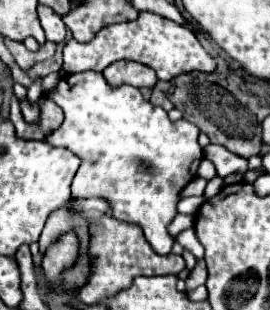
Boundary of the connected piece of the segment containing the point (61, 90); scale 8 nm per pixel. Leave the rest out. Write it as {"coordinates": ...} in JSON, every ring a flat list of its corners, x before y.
{"coordinates":[[76,73,68,79,62,75,58,87,48,97,54,99,66,115,60,129,48,137,48,143,66,147,82,159,82,167,72,181,72,197,108,199,116,219,138,225,152,249,158,255,168,255,174,239,168,235,166,225,176,215,180,191,196,177,198,165,204,157,198,145,200,129,186,119,180,119,176,123,170,121,168,113,162,107,154,107,150,101,142,99,142,93,136,87,110,87,102,73]]}

